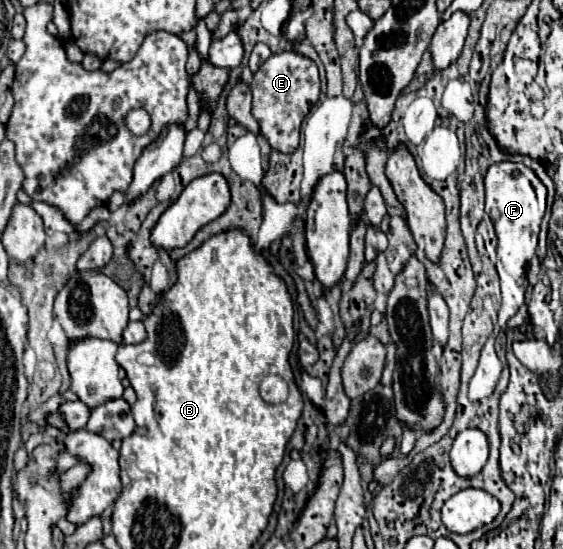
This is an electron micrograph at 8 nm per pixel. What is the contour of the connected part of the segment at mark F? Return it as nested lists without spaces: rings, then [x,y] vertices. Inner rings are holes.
[[[498,162],[498,164],[492,164],[484,177],[484,188],[485,212],[492,218],[494,228],[496,228],[496,236],[498,236],[498,262],[496,262],[496,270],[500,274],[500,284],[502,284],[502,308],[498,312],[498,326],[502,328],[506,324],[506,320],[512,318],[518,312],[518,308],[524,304],[524,292],[528,288],[526,272],[528,272],[530,260],[535,255],[538,244],[540,225],[547,207],[547,189],[538,180],[538,176],[528,166],[524,166],[522,162]]]

